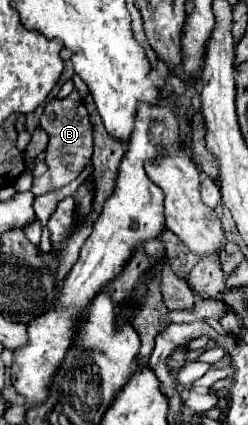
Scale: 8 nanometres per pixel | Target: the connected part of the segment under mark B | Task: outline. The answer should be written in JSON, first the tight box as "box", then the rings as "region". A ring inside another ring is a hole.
{"box":[31,90,93,196],"region":[[[73,90],[63,100],[47,102],[43,116],[41,116],[41,126],[49,134],[49,146],[45,150],[45,162],[47,162],[49,170],[39,178],[33,178],[31,192],[35,196],[59,190],[59,188],[67,186],[69,182],[73,182],[83,172],[83,168],[89,164],[91,154],[93,154],[93,132],[91,132],[89,114],[87,114],[85,104],[81,102],[77,90]]]}

